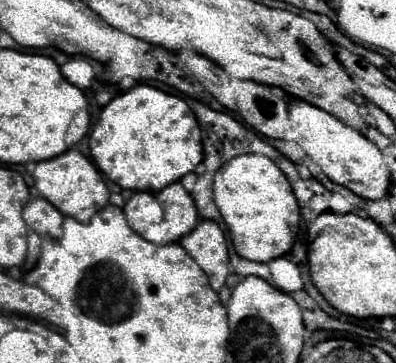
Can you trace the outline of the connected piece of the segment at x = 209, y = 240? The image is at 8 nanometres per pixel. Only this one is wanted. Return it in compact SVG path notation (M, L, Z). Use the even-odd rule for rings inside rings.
M202 221L190 235L180 239L180 247L200 265L210 287L220 293L228 275L228 251L218 225L214 221Z

